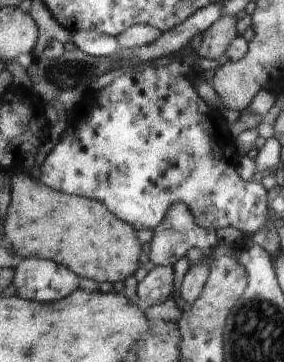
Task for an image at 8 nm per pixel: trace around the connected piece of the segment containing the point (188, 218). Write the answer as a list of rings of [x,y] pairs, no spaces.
[[[176,203],[166,219],[154,229],[147,260],[155,266],[174,267],[192,248],[208,249],[217,246],[216,231],[200,228],[186,204]]]

